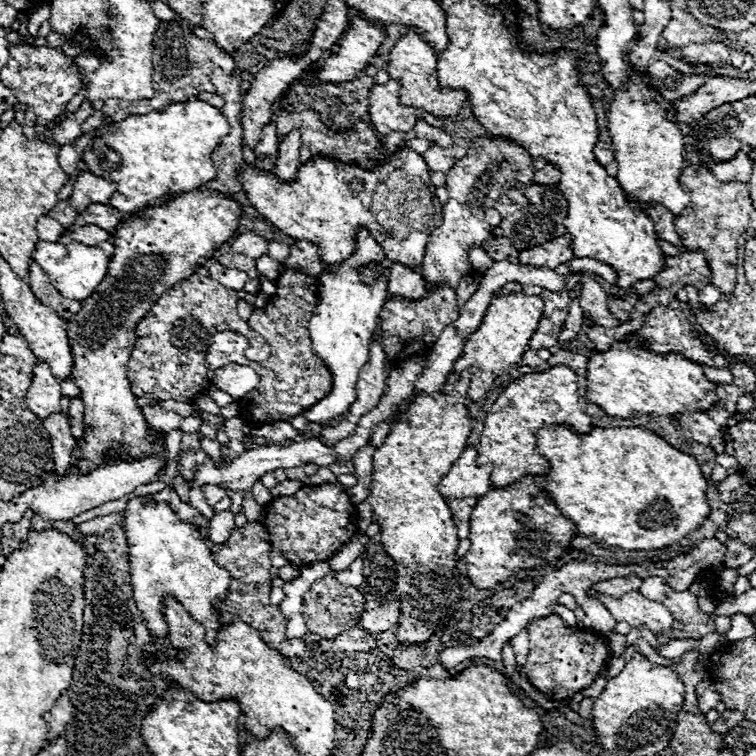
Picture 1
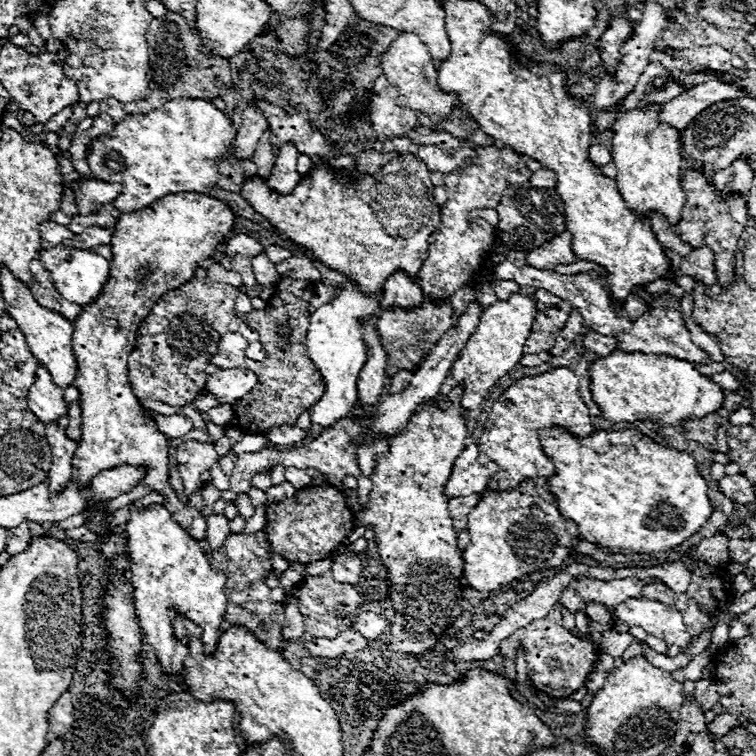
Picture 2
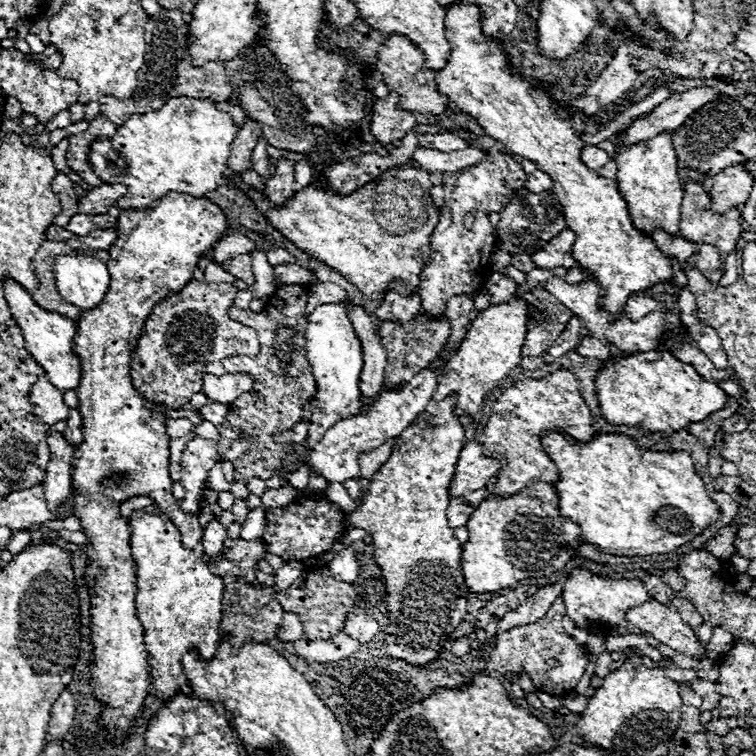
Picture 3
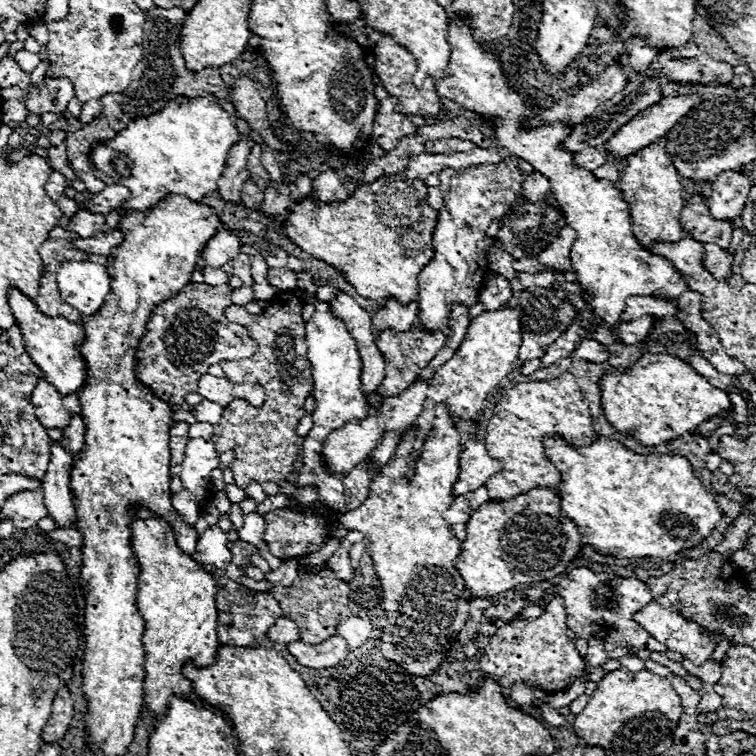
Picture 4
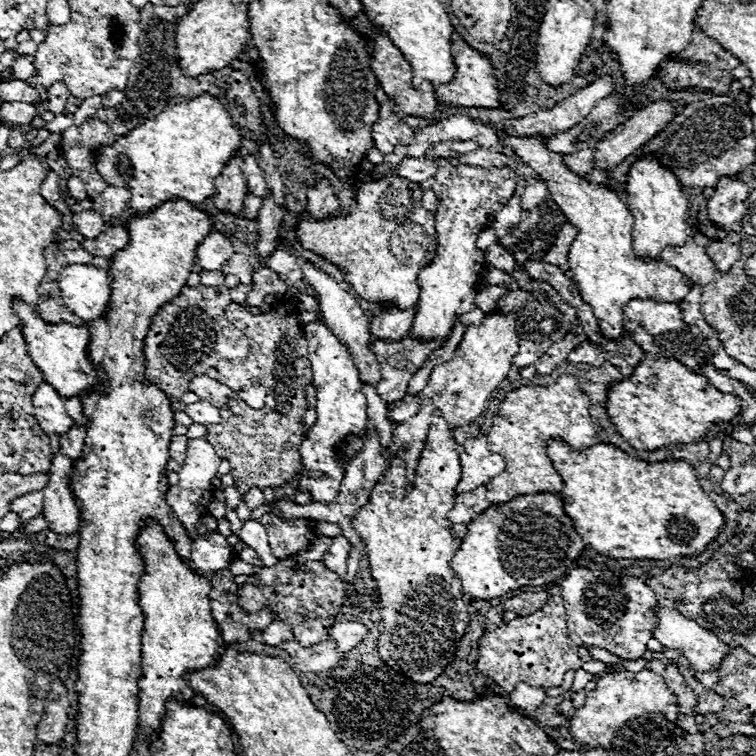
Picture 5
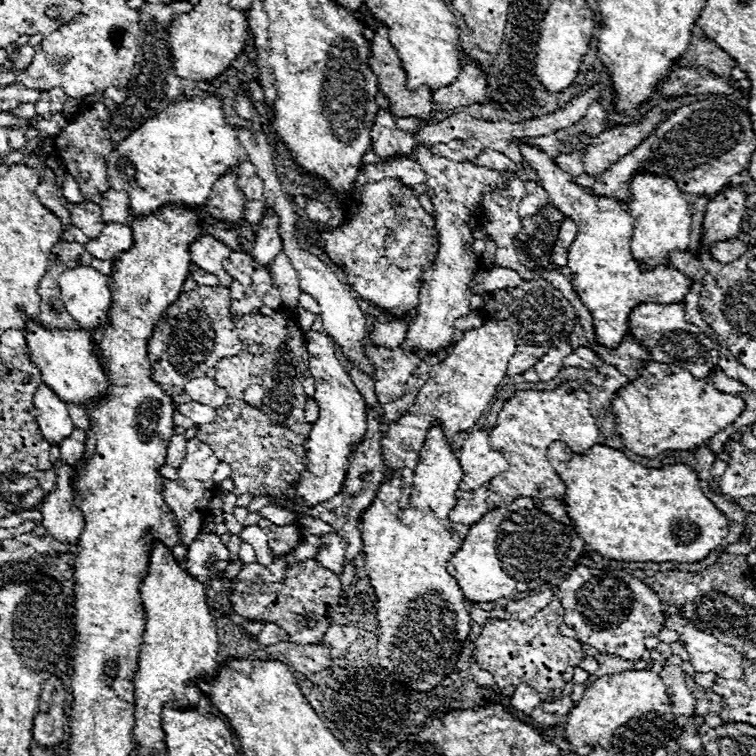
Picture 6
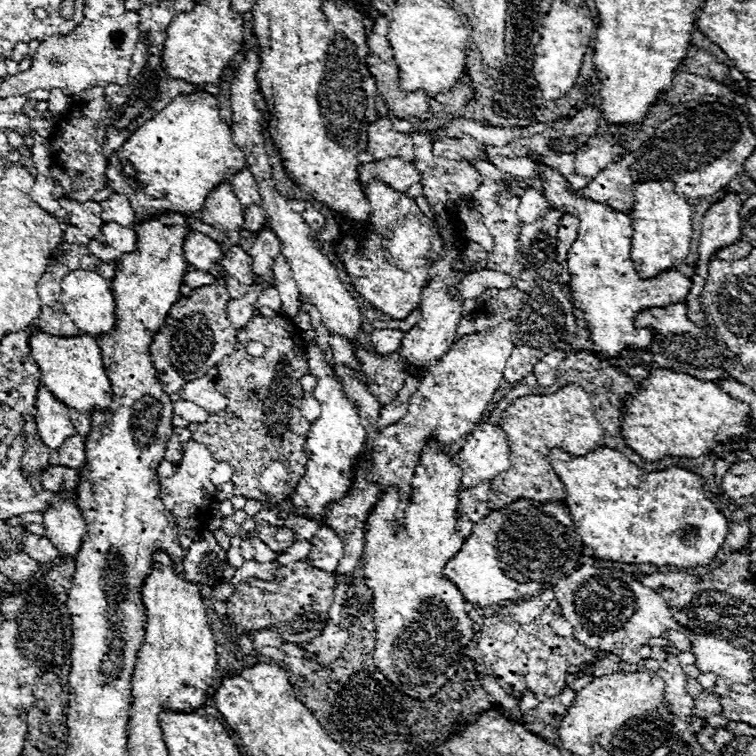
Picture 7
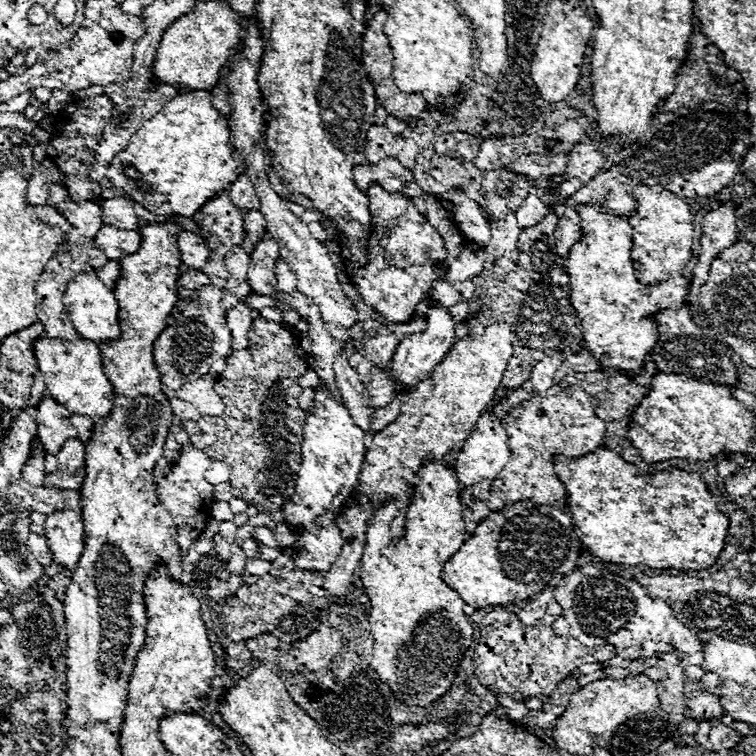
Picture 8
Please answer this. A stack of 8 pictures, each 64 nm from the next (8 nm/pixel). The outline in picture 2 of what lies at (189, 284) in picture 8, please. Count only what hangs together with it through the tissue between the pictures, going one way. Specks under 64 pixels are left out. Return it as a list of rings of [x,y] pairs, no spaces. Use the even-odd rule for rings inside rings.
[[[214,262],[212,266],[208,266],[206,272],[208,272],[208,278],[214,280],[214,282],[232,284],[232,286],[236,286],[236,288],[242,286],[242,278],[240,278],[240,274],[234,274],[234,272],[230,272],[230,270],[224,270],[218,262]]]

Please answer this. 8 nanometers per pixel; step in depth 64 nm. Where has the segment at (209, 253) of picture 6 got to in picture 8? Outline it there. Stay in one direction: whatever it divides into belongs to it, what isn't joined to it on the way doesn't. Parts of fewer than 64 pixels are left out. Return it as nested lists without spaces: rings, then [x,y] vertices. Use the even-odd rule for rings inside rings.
[[[182,230],[178,234],[178,246],[180,246],[180,260],[184,264],[190,264],[202,270],[202,264],[210,252],[202,234],[192,232],[192,230]]]

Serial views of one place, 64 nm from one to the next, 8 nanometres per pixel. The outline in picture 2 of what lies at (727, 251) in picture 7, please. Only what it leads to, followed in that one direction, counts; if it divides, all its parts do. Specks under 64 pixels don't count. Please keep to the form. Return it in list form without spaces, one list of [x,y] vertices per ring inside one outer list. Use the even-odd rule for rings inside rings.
[[[708,246],[692,250],[678,270],[680,276],[698,276],[706,286],[716,284],[716,266],[714,266],[714,252]]]

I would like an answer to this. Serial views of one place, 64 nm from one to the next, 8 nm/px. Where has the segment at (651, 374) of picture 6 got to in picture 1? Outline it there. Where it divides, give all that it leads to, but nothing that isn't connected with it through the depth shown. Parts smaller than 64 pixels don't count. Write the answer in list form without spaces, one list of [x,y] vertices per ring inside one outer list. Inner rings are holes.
[[[616,342],[610,352],[594,352],[588,360],[588,386],[586,386],[586,398],[600,406],[608,416],[612,418],[632,418],[632,416],[644,416],[644,414],[658,414],[664,418],[674,418],[676,414],[684,412],[704,412],[710,406],[718,402],[716,386],[710,382],[702,368],[680,354],[666,354],[658,356],[644,348],[628,348],[628,342]]]

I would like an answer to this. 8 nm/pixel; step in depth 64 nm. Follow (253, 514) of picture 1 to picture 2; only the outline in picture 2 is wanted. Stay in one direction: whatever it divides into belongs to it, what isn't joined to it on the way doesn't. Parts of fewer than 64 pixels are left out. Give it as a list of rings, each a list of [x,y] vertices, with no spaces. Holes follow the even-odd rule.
[[[242,494],[236,498],[236,510],[238,510],[238,516],[242,516],[244,520],[248,520],[254,514],[254,506],[252,506],[248,494]]]

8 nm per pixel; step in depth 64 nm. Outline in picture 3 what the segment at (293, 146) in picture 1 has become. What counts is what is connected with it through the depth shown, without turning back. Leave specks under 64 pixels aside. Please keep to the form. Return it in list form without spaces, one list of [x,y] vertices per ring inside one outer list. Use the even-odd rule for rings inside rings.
[[[282,158],[276,162],[276,174],[266,180],[266,198],[274,206],[284,206],[292,198],[294,188],[294,164]]]

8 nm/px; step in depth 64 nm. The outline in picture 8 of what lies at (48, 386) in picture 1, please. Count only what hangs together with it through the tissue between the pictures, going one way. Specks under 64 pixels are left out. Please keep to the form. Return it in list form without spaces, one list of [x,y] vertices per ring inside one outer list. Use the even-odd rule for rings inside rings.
[[[44,396],[36,406],[36,424],[38,438],[44,442],[50,454],[60,450],[60,444],[66,438],[78,438],[76,428],[70,424],[72,410],[66,410],[60,402],[50,396]]]

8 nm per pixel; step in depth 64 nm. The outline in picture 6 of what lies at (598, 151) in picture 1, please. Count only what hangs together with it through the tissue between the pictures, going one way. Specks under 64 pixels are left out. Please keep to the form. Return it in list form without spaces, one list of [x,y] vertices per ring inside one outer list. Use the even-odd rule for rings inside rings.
[[[572,152],[572,154],[566,154],[566,156],[556,156],[556,166],[560,166],[566,174],[570,176],[580,176],[582,174],[582,164],[580,164],[580,158],[578,158],[578,152]]]

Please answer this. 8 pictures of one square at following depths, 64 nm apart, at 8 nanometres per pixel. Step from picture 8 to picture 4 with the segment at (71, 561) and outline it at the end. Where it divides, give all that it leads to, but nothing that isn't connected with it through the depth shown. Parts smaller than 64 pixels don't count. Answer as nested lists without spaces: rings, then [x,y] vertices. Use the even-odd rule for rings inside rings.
[[[50,444],[50,452],[50,470],[46,470],[46,476],[42,478],[44,506],[58,528],[72,528],[72,524],[76,524],[74,496],[70,490],[72,454],[60,444]]]

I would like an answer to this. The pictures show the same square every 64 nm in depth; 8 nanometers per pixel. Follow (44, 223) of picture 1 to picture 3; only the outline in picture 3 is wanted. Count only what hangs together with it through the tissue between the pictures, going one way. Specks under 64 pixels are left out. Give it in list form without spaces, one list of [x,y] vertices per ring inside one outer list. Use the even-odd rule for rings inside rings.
[[[50,224],[48,230],[46,230],[46,240],[70,240],[74,236],[76,236],[74,232],[70,232],[66,228],[60,228],[56,224]]]

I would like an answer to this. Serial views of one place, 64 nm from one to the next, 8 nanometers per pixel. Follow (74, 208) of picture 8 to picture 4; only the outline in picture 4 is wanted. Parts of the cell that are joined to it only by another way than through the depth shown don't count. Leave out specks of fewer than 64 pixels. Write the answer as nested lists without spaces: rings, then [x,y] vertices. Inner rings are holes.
[[[78,210],[70,224],[68,224],[68,230],[80,234],[80,238],[88,238],[88,236],[94,236],[96,232],[106,232],[106,230],[112,230],[116,224],[110,224],[108,222],[108,216],[102,216],[102,214],[92,214],[88,210]]]

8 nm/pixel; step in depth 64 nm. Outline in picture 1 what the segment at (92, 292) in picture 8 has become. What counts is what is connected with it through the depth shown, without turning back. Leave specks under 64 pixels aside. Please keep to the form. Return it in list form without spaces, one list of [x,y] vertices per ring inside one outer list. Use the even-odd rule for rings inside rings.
[[[38,242],[32,260],[38,262],[38,266],[42,266],[42,270],[46,270],[46,274],[52,280],[58,280],[58,292],[70,300],[86,300],[88,296],[92,296],[96,286],[108,274],[108,264],[110,264],[110,258],[98,246],[82,246],[82,244],[64,246],[58,242],[56,244]]]

